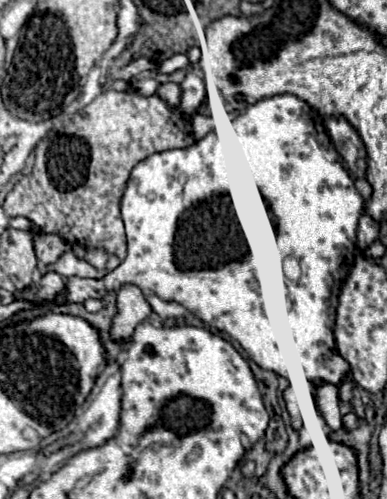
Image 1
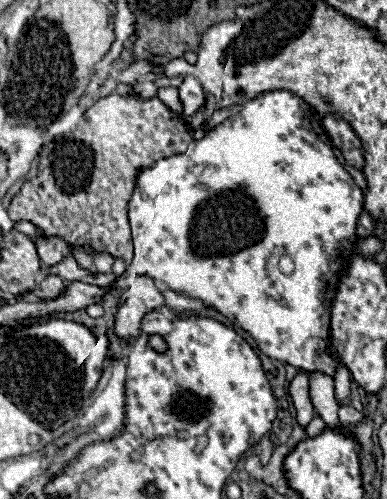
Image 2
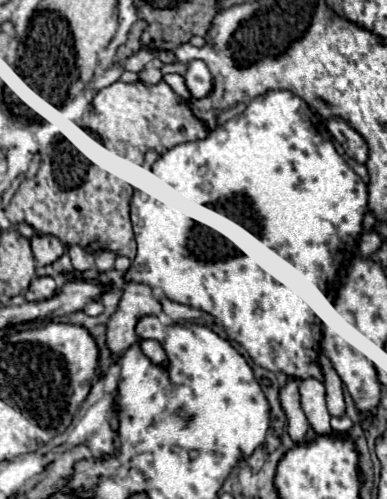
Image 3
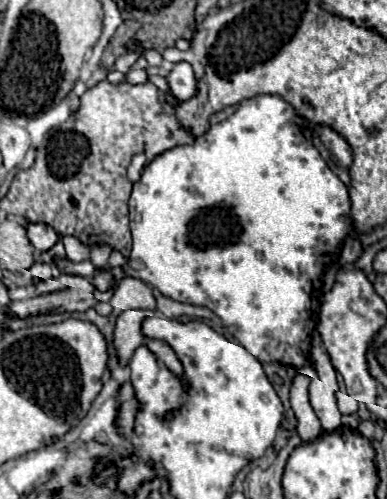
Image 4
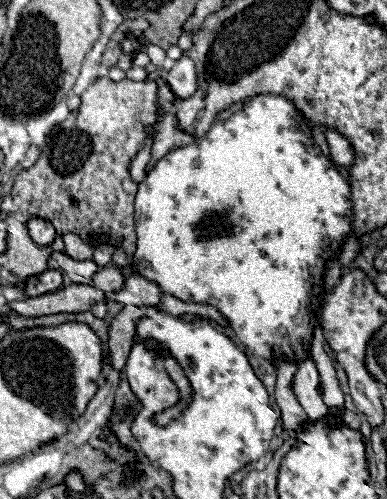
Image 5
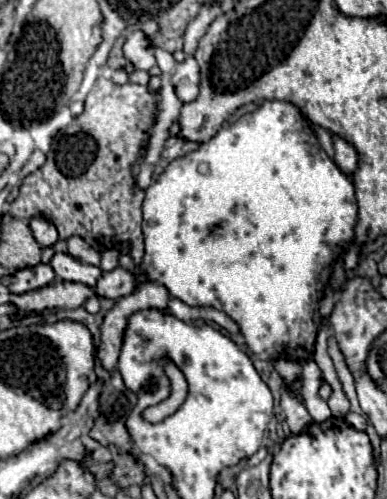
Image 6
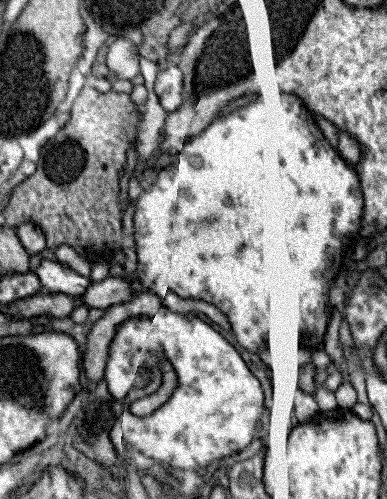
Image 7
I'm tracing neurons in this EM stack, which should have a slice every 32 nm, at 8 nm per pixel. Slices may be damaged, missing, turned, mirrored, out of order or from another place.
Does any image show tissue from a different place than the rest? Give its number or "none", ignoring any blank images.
none

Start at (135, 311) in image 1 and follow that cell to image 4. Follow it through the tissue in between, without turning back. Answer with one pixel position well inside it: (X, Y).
(131, 294)

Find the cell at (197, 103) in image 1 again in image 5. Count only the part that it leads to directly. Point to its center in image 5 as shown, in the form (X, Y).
(182, 80)

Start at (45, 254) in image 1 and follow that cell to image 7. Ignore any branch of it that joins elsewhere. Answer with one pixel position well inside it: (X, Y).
(30, 234)

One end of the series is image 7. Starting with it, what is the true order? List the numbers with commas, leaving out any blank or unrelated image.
7, 6, 5, 4, 3, 2, 1

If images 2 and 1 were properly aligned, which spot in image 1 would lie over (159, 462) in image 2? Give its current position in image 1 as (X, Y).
(155, 469)

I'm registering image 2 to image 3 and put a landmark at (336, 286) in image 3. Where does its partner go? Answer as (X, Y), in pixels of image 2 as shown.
(334, 286)

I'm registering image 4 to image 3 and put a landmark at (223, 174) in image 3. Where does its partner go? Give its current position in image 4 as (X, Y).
(210, 177)

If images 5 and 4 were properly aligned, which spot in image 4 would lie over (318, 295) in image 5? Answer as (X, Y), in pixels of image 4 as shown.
(316, 296)

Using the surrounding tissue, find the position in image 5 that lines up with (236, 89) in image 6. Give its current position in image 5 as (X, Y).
(230, 85)

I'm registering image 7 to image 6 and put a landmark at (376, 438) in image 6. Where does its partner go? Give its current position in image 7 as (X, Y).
(381, 429)

